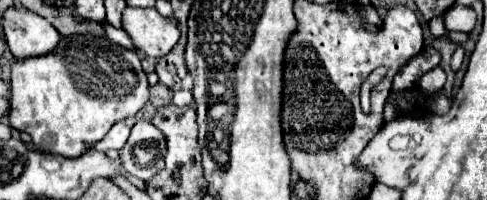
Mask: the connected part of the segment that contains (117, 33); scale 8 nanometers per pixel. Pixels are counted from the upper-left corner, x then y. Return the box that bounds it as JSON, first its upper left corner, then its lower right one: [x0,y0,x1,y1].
[104,22,138,52]

